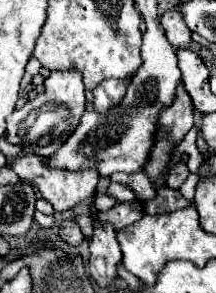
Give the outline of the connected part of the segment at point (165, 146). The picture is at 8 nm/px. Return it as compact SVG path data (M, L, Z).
M177 86L175 100L161 110L159 114L159 134L155 140L155 148L145 166L145 172L151 180L155 180L167 168L173 148L183 140L187 130L193 126L193 104L189 94L185 94L183 86Z

